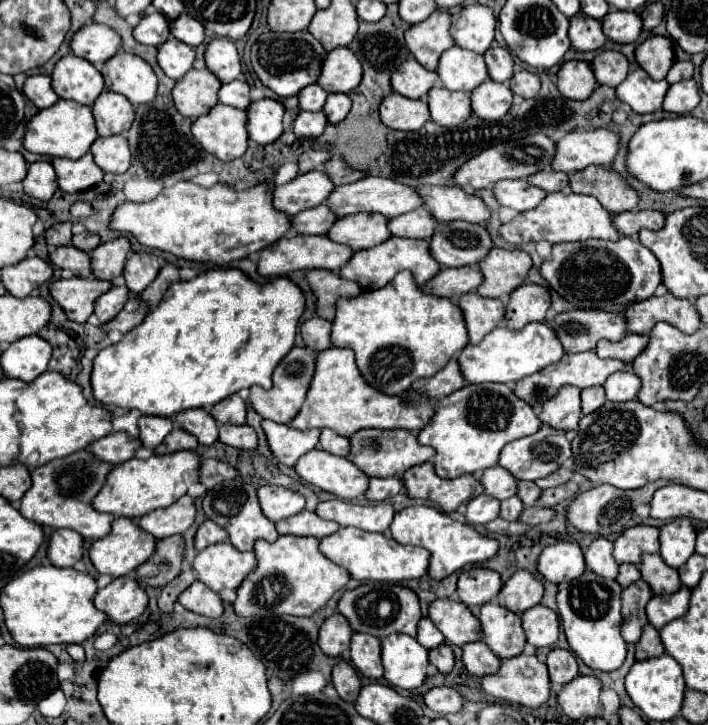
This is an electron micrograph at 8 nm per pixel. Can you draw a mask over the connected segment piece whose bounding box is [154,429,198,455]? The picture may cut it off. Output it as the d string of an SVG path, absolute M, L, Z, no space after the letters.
M172 429L172 433L154 449L158 455L182 451L182 449L196 449L198 441L190 433L184 433L184 429Z

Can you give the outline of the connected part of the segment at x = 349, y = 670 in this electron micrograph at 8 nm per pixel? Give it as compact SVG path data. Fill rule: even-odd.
M340 661L340 663L332 669L332 685L334 685L334 689L338 691L340 699L354 703L356 697L358 697L358 693L360 693L362 681L360 681L358 673L354 671L354 667L352 667L350 663Z

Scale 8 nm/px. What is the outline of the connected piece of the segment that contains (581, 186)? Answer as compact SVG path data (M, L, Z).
M598 165L570 175L570 189L572 193L596 197L610 213L632 211L640 203L638 191L620 173Z

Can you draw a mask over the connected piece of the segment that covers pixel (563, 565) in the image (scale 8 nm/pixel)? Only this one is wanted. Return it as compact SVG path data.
M560 541L556 545L548 545L538 557L538 573L544 581L564 583L580 577L584 573L584 557L582 549L576 543Z

